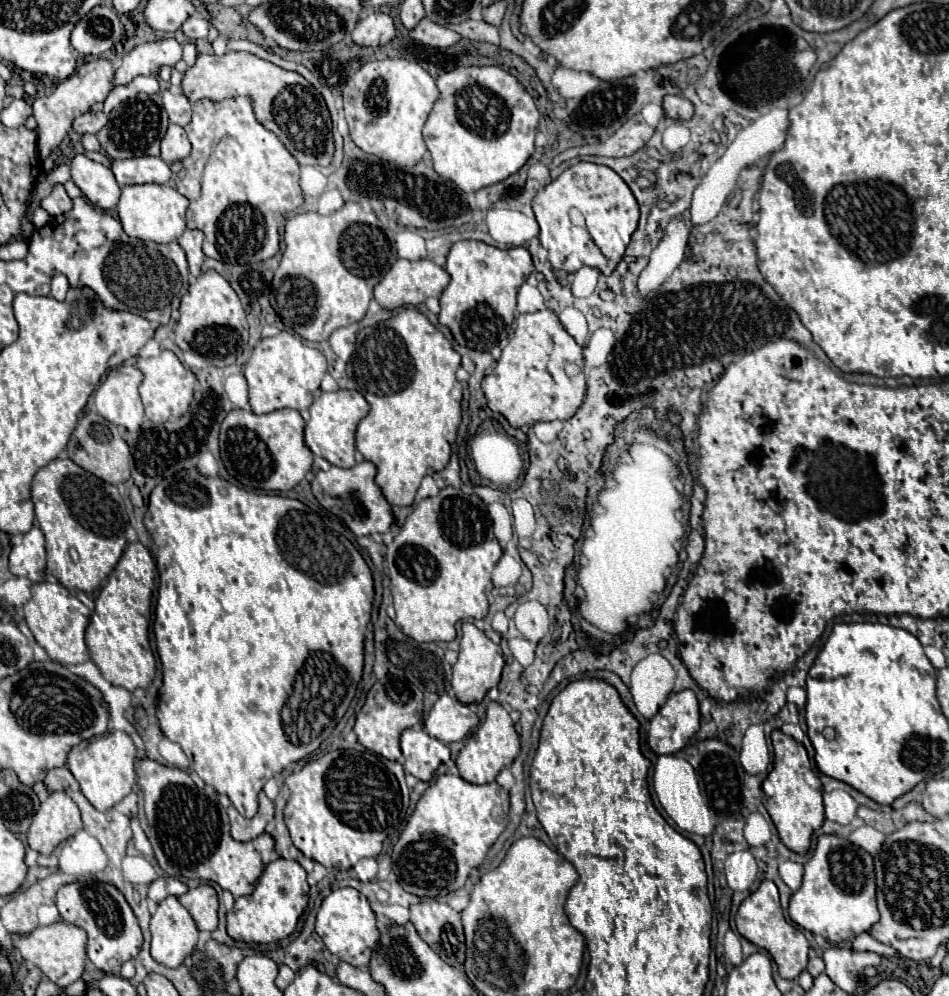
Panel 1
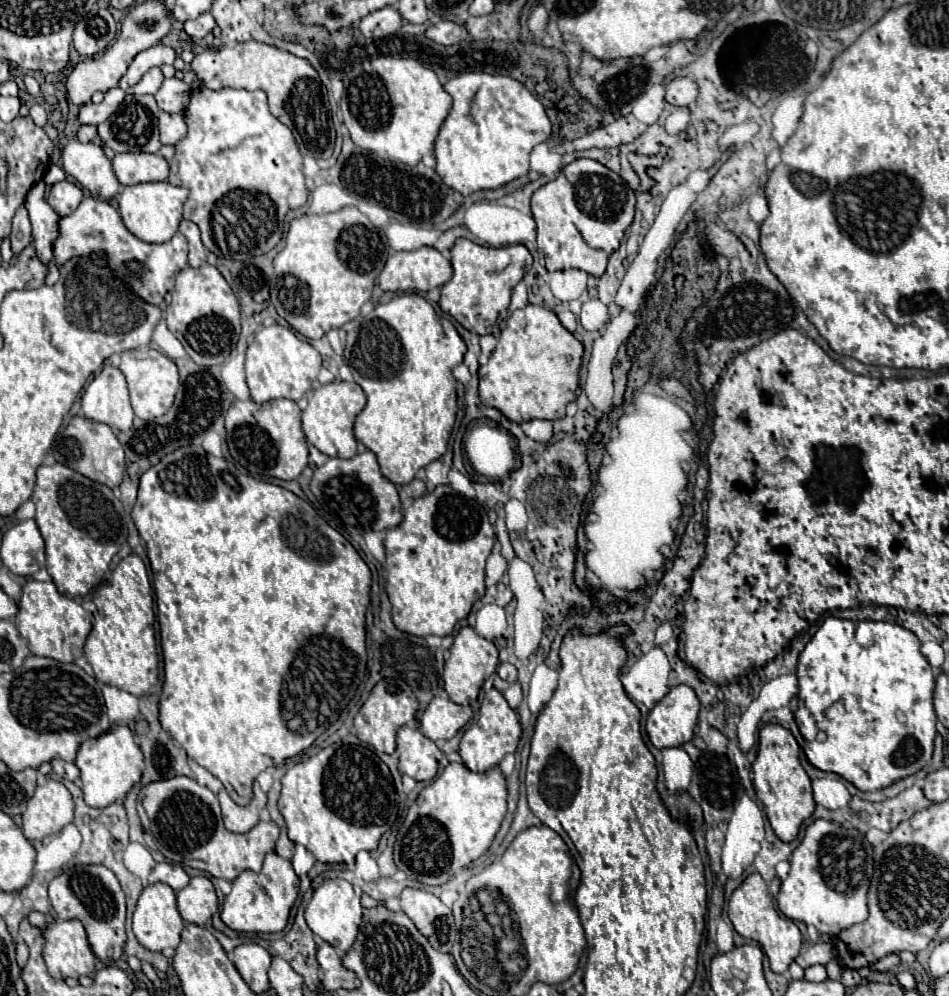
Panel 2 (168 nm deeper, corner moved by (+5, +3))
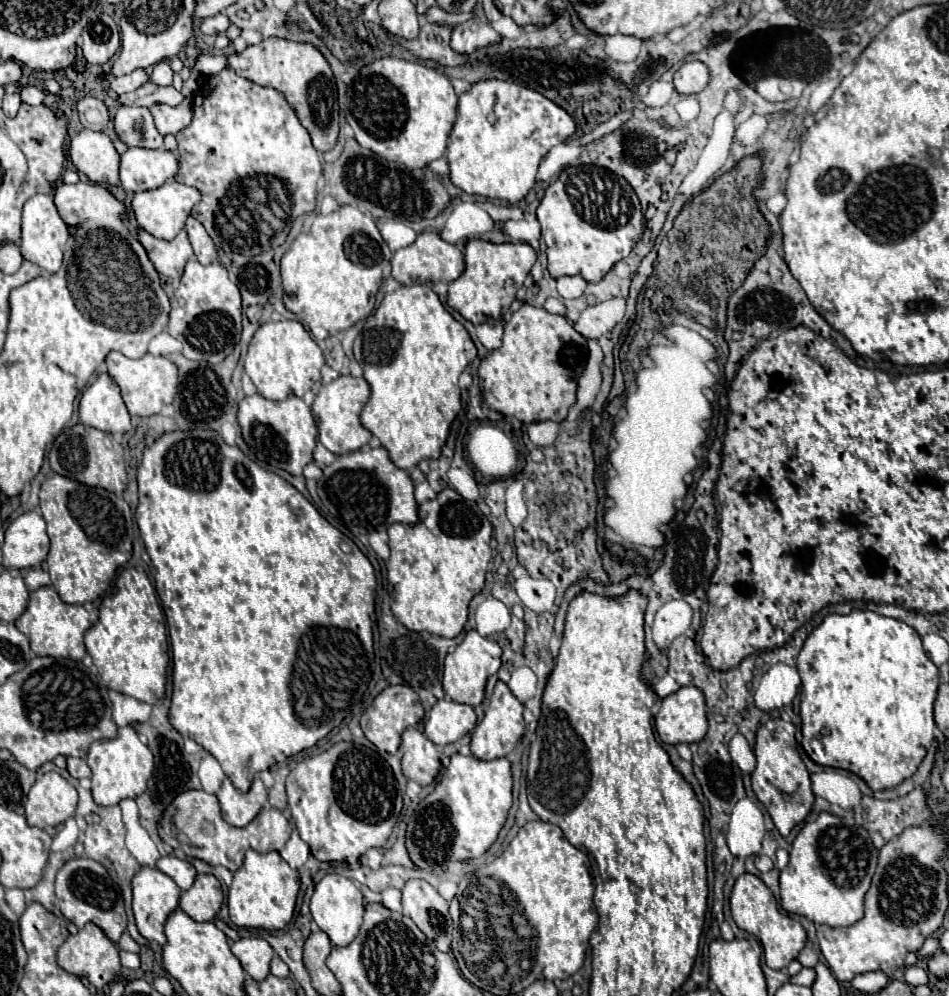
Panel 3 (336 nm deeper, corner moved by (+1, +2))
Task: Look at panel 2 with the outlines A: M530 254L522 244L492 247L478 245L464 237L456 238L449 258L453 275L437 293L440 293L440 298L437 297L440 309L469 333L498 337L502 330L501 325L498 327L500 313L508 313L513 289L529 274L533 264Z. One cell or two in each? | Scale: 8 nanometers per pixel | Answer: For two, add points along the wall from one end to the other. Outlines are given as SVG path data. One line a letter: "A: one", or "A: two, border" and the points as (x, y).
A: one

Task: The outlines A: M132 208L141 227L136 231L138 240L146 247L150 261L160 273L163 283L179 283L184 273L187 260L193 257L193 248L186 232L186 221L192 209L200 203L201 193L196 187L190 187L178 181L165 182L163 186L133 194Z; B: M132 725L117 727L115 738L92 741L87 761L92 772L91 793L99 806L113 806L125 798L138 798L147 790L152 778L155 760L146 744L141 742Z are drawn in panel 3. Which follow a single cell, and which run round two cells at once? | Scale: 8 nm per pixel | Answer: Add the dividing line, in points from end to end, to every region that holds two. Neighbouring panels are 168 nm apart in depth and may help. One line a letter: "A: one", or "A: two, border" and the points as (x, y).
A: two, border (140, 228), (162, 239), (171, 239), (182, 228), (184, 229)
B: one

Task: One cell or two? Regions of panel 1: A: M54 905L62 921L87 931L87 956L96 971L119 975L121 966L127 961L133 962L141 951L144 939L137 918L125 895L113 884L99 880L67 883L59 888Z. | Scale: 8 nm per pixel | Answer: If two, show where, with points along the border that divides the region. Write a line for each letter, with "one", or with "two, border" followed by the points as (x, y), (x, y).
A: one

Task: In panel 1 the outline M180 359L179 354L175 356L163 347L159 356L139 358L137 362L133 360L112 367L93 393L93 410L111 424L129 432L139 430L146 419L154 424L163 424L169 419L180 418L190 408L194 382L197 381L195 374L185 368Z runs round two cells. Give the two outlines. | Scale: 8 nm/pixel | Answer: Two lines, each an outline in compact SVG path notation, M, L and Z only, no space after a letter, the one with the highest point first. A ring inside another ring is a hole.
M161 348L159 356L133 360L135 367L143 373L139 384L139 394L144 407L146 419L154 424L163 424L169 419L180 418L187 413L194 397L194 382L197 378L191 370L183 366L179 354L175 356L171 350Z
M133 361L112 367L93 393L92 404L95 400L95 406L92 406L93 410L111 424L116 424L118 428L129 430L129 432L139 430L146 420L139 394L141 380L143 380L143 373L135 367Z

